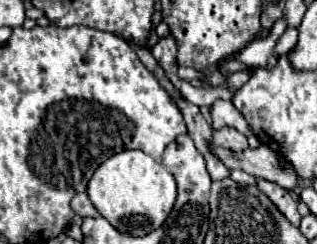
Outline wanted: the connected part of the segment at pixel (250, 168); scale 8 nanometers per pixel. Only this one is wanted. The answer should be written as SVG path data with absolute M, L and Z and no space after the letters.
M210 143L212 155L216 155L228 169L242 169L254 177L278 183L280 187L292 191L298 185L298 175L292 169L282 169L280 157L266 145L244 151L230 151Z

